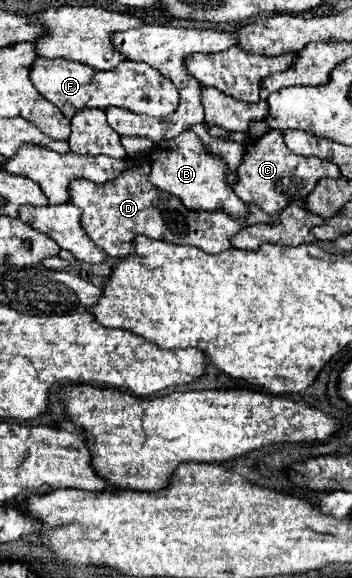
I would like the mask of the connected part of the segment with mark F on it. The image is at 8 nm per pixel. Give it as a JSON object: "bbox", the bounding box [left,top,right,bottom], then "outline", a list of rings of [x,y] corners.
{"bbox":[30,57,178,119],"outline":[[[38,57],[30,69],[30,79],[40,95],[44,95],[50,103],[54,103],[66,119],[72,119],[80,109],[108,109],[120,107],[132,113],[144,113],[152,117],[166,117],[178,107],[178,91],[162,77],[156,69],[146,63],[122,61],[112,71],[96,71],[88,65],[68,61],[68,59],[44,59]]]}

